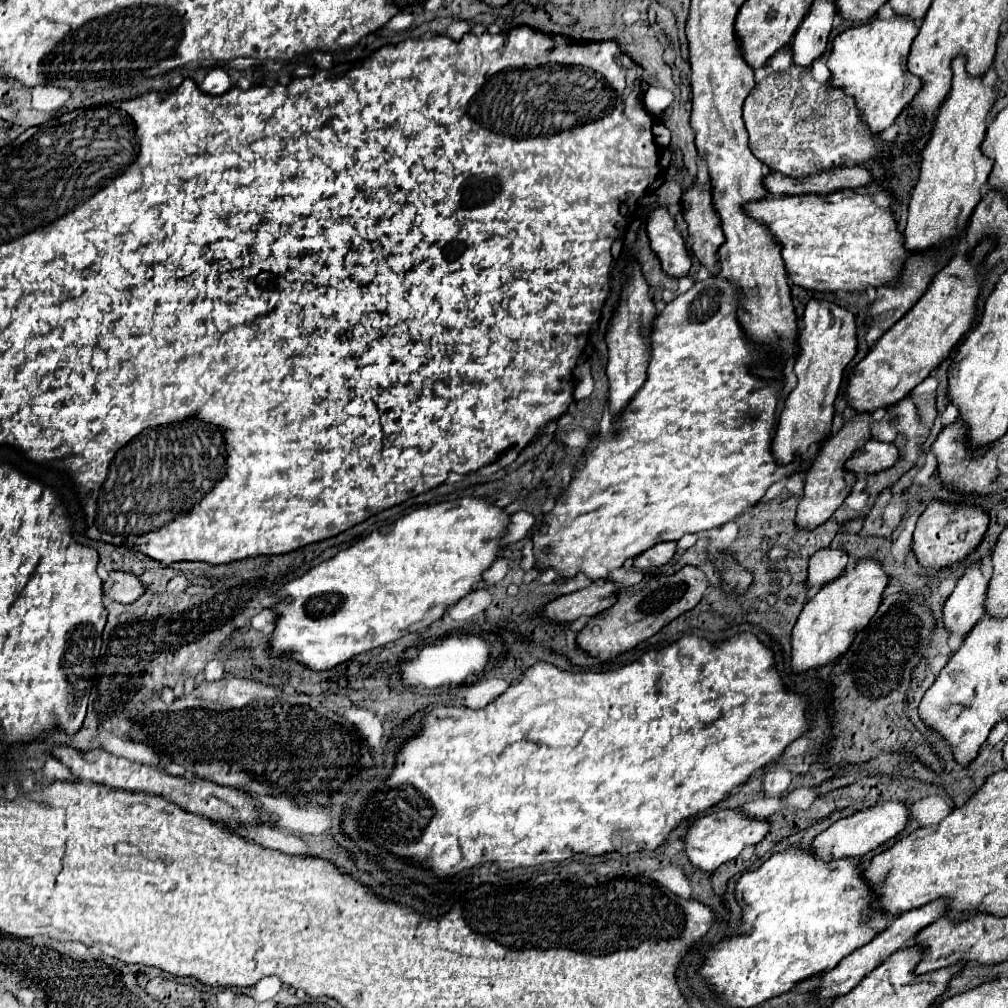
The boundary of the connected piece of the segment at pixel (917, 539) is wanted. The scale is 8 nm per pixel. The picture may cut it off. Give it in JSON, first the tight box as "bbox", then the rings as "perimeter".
{"bbox":[912,502,988,572],"perimeter":[[[930,502],[922,512],[922,516],[918,518],[912,550],[916,554],[918,564],[930,572],[952,568],[960,560],[964,560],[970,552],[976,550],[976,546],[984,538],[986,528],[988,528],[988,516],[980,508],[962,506],[962,504],[944,506],[940,502]]]}

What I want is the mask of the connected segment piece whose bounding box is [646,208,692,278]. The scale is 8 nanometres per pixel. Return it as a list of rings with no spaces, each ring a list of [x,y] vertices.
[[[656,208],[648,214],[646,232],[650,238],[650,248],[660,258],[662,270],[680,278],[690,272],[690,256],[684,248],[684,240],[674,228],[674,222],[666,208]]]

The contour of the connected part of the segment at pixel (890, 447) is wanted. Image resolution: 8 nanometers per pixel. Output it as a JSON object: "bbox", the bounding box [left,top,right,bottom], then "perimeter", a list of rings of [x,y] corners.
{"bbox":[844,440,900,474],"perimeter":[[[870,440],[860,450],[856,450],[856,454],[852,454],[852,458],[848,458],[844,466],[848,470],[854,470],[854,474],[876,474],[890,468],[898,460],[898,456],[900,454],[894,444]]]}

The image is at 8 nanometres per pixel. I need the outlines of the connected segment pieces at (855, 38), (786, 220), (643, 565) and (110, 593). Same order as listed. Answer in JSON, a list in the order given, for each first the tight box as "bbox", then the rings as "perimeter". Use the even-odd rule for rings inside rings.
[{"bbox":[826,16,920,136],"perimeter":[[[892,16],[890,20],[868,20],[866,24],[850,28],[834,38],[830,58],[826,60],[832,74],[830,84],[854,98],[860,118],[874,136],[892,126],[896,116],[920,90],[920,78],[912,76],[906,68],[918,28],[920,22],[904,16]]]},{"bbox":[744,190,908,292],"perimeter":[[[838,190],[832,194],[798,194],[748,202],[744,212],[768,228],[772,238],[782,246],[782,258],[788,278],[806,290],[816,292],[864,292],[868,286],[894,284],[900,276],[900,264],[908,256],[904,250],[904,236],[896,230],[892,212],[876,206],[868,194],[856,194],[852,190]],[[890,260],[898,260],[894,266]]]},{"bbox":[634,542,676,570],"perimeter":[[[662,542],[662,544],[656,544],[652,546],[650,550],[646,550],[644,554],[640,554],[636,560],[634,560],[634,566],[638,570],[646,570],[650,566],[664,566],[666,562],[672,560],[676,552],[676,542]]]},{"bbox":[104,572,144,604],"perimeter":[[[110,572],[104,580],[104,594],[114,602],[130,604],[144,594],[144,586],[128,572]]]}]

